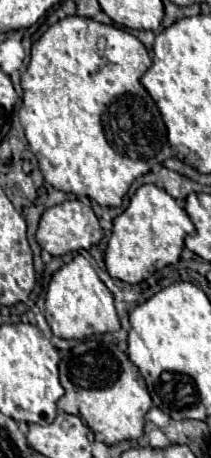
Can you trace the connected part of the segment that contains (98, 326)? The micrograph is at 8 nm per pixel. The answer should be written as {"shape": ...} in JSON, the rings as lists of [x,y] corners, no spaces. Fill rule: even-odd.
{"shape":[[[76,256],[72,262],[64,264],[54,272],[48,292],[46,292],[46,312],[44,312],[54,336],[60,338],[86,338],[92,334],[106,334],[120,330],[120,320],[116,316],[114,298],[104,282],[98,278],[96,270],[84,256]]]}

